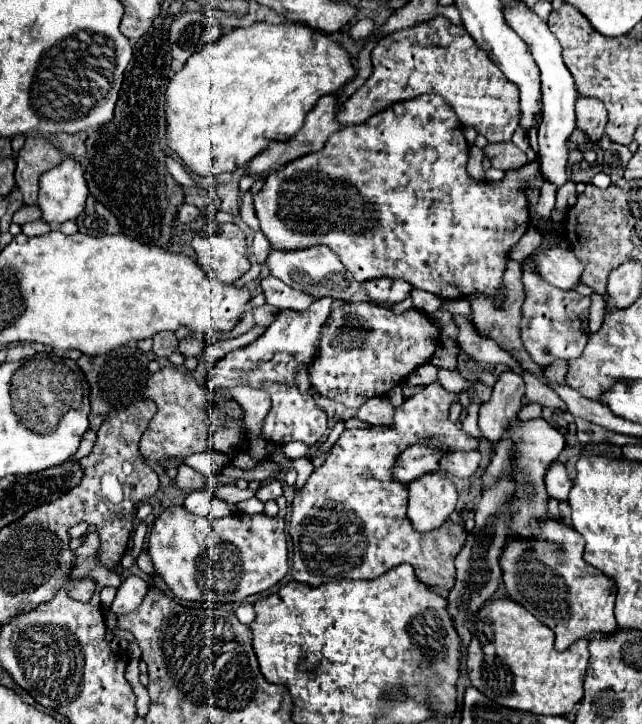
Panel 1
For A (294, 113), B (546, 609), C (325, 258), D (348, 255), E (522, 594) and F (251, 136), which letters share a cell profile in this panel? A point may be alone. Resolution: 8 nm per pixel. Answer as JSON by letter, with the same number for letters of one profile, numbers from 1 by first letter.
{"A":1,"B":2,"C":3,"D":4,"E":2,"F":1}

